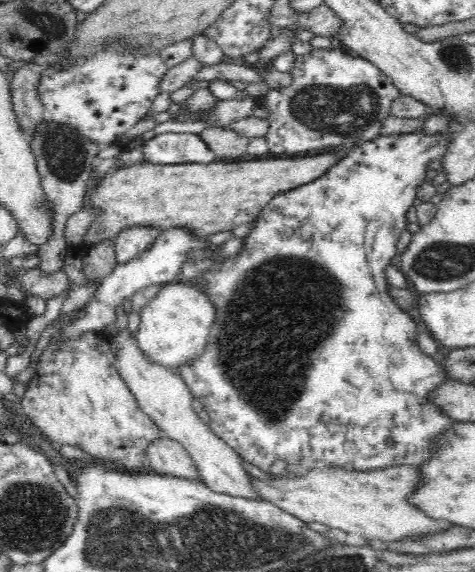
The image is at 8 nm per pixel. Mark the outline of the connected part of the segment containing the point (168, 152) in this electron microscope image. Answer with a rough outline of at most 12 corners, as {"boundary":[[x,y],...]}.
{"boundary":[[161,133],[143,143],[145,162],[210,164],[195,133]]}

